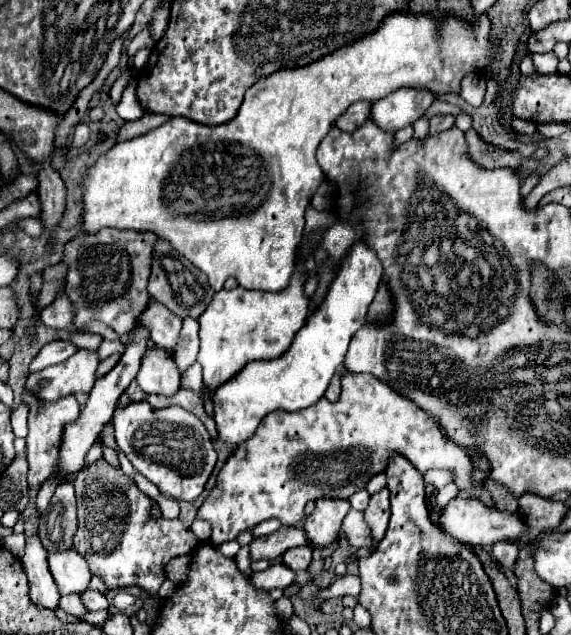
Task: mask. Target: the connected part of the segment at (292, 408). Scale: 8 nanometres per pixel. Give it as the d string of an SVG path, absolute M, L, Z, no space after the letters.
M354 242L348 248L324 300L308 316L302 330L298 330L290 348L274 360L248 362L240 374L214 392L214 420L222 442L240 444L256 432L266 414L282 408L286 412L296 412L312 406L312 402L324 396L330 378L344 362L354 332L366 322L366 312L376 296L382 274L382 264L368 244Z

